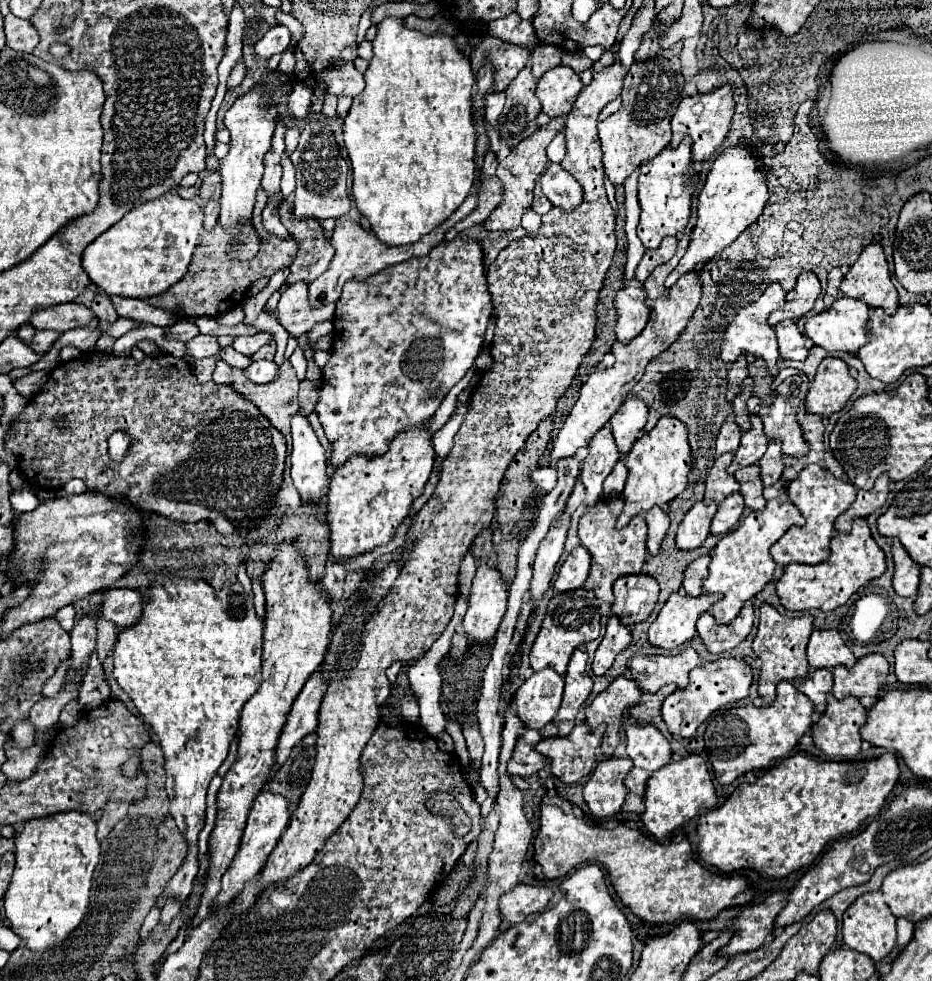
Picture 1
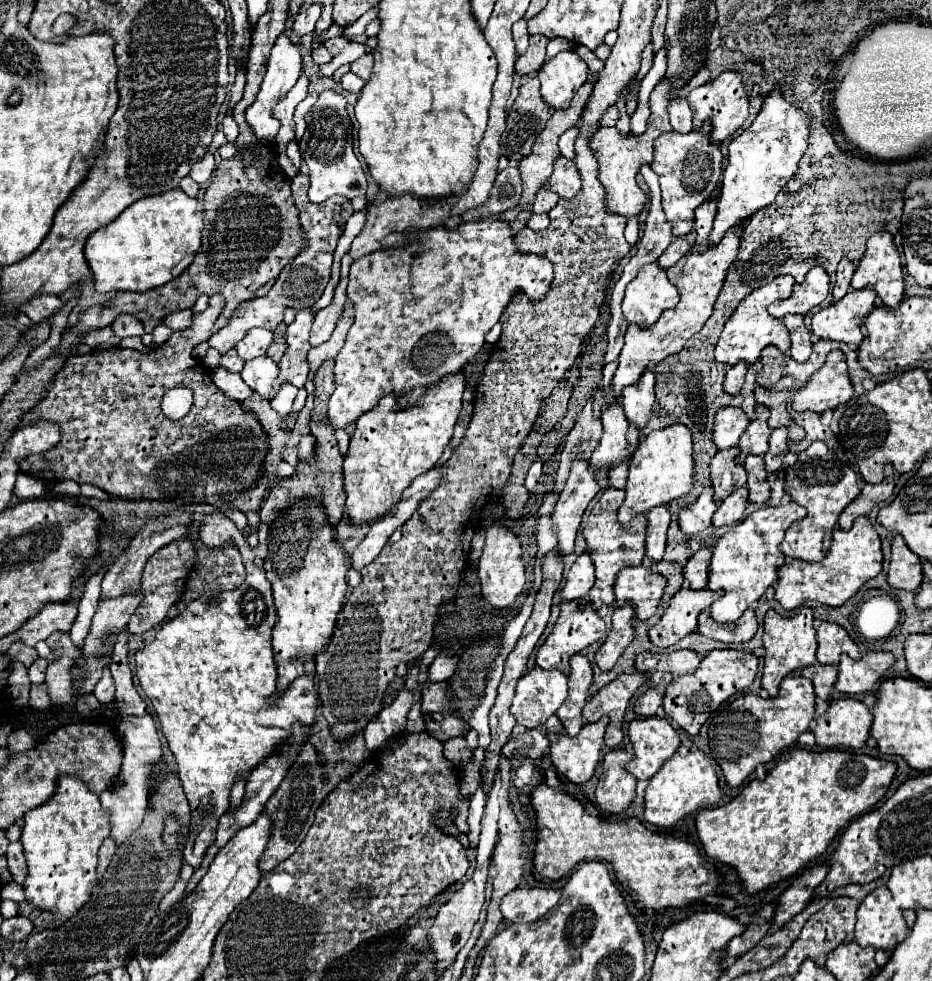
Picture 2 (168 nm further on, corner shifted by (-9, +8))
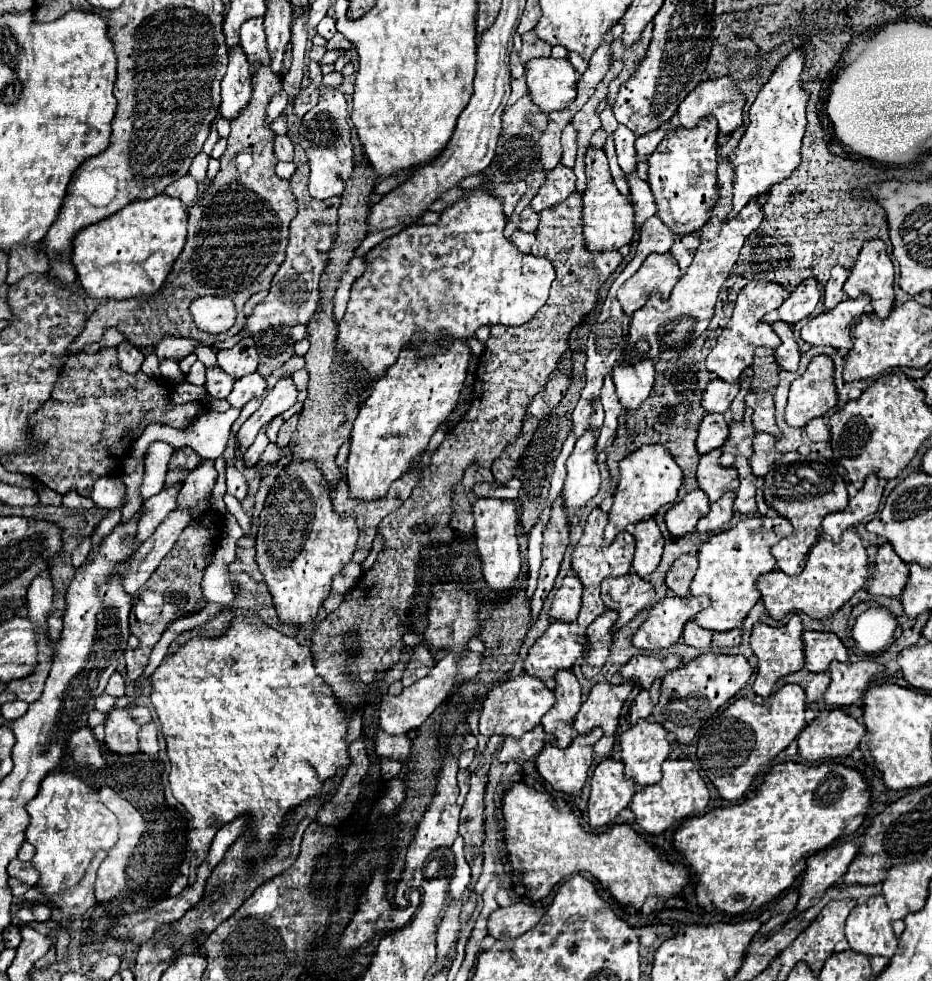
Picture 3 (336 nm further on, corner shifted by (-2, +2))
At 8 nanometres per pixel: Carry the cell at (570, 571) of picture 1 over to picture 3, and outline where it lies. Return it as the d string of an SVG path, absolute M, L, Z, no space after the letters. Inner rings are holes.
M575 574L565 576L561 588L553 596L553 606L549 610L549 616L559 622L575 622L579 608L581 608L581 594L583 584Z

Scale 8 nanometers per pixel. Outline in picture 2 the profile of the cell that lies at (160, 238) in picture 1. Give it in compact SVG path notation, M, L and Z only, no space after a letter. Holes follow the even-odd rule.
M180 188L134 202L114 222L96 230L86 242L84 254L94 274L94 288L98 292L146 292L174 280L196 258L202 230L202 202L190 198Z

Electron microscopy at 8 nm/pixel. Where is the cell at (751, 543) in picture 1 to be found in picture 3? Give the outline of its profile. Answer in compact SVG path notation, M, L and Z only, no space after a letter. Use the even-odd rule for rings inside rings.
M747 516L737 526L723 530L711 536L707 542L703 542L697 552L699 568L695 578L691 580L689 590L691 594L707 594L711 600L711 606L701 610L695 616L695 622L701 628L715 630L715 632L741 628L743 618L759 600L759 592L755 590L755 580L761 574L771 572L775 568L775 558L769 552L771 546L781 538L789 536L791 532L793 532L793 526L783 516L777 516L777 518Z

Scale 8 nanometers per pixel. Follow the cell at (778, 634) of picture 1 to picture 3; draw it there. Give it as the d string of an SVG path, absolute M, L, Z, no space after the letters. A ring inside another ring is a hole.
M793 614L793 618L785 626L781 626L781 628L773 628L773 626L763 624L763 622L753 626L753 630L751 630L751 648L753 648L755 656L759 658L757 678L753 682L753 692L755 694L767 698L773 692L773 686L775 686L775 682L779 678L791 674L791 672L803 670L805 660L803 660L801 636L803 636L803 624L801 624L799 614Z

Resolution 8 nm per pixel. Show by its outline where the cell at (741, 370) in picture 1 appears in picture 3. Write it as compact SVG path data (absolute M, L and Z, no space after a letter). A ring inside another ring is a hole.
M715 378L707 384L705 392L703 392L703 398L701 398L701 406L705 408L705 412L713 414L713 412L727 412L729 410L729 404L733 402L735 394L739 392L739 384L729 384L729 382L723 382L721 378Z

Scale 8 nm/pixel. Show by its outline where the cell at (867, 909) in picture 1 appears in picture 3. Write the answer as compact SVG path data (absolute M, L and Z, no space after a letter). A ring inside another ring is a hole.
M871 896L851 910L845 924L845 936L853 952L887 958L895 954L897 936L893 934L883 896Z

